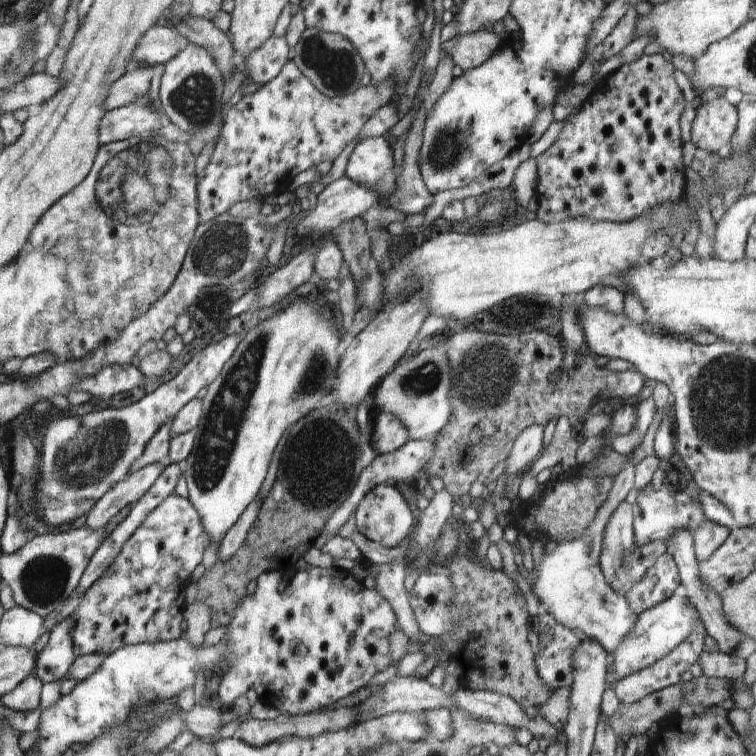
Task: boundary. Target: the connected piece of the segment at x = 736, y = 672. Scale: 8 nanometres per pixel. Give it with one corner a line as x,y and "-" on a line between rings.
702,651
698,657
702,666
702,675
708,678
723,678
727,681
740,680
742,682
746,661
733,653

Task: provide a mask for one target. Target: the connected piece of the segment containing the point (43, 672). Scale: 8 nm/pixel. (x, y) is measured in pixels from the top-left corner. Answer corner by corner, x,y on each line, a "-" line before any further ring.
66,617
51,630
51,638
44,649
36,655
34,674
40,682
56,682
66,676
76,658
70,638
73,620

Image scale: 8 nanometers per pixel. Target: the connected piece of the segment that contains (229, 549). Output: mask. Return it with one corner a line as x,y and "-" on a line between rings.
254,497
252,502
244,509
240,518
238,518
231,526
231,529
224,535
217,552
217,556
221,561
227,561
239,549
239,546
243,544
244,539
247,537
247,532
255,523
260,505
261,501
259,497

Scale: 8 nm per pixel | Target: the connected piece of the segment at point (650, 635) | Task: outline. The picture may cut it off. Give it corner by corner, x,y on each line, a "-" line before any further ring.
682,590
672,594
665,601
660,602
656,606
637,614
633,627
625,634
621,641
617,644
614,652
608,654
607,665
612,665
612,678
614,684
610,687
614,688
615,684
624,677
638,672
640,669
646,668
666,656
675,646
678,646
684,639
687,638
688,633
691,633
691,628
694,621
700,621
699,614
695,607
689,602
689,598

